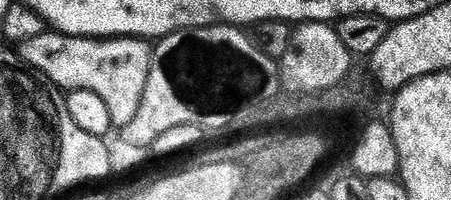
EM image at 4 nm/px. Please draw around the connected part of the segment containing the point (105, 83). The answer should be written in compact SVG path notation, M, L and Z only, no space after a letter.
M45 32L22 43L18 54L25 67L31 68L53 87L61 86L61 91L64 92L94 92L94 96L98 96L102 104L106 104L113 127L128 126L130 120L138 116L152 59L149 43L145 39L131 36L81 38L75 34Z

